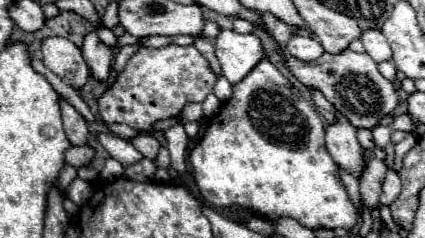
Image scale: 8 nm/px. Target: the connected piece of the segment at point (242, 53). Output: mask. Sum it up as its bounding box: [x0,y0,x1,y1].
[216,30,264,82]

